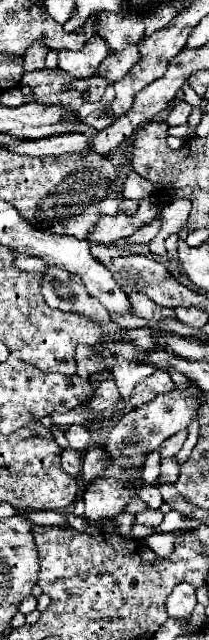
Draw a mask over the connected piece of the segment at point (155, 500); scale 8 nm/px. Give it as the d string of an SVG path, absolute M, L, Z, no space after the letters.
M144 484L144 486L140 488L138 496L140 496L140 500L142 500L148 508L152 508L152 510L158 510L158 508L164 504L162 494L160 494L160 488L158 488L158 486L152 486L152 484Z

